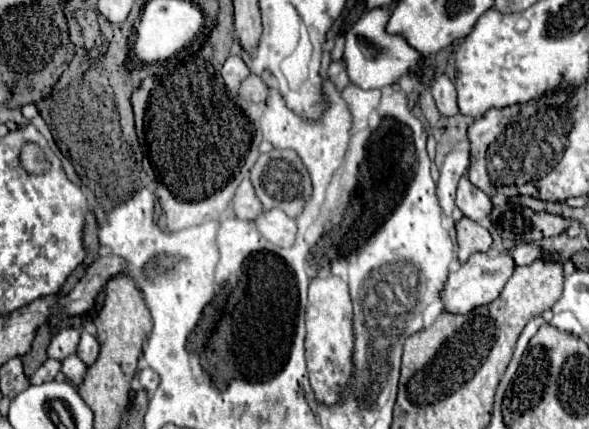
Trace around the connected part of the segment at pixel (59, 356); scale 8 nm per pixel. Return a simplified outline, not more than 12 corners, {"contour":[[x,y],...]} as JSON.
{"contour":[[79,328],[59,330],[47,356],[63,360],[79,344]]}

